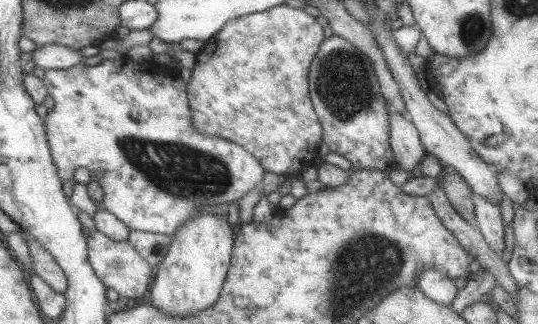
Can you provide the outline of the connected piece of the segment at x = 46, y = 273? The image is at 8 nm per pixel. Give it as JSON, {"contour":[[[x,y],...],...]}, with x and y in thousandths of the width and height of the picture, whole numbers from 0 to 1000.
{"contour":[[[35,704],[48,738],[59,787],[59,840],[74,852],[102,898],[121,904],[126,898],[128,861],[119,830],[106,812],[104,793],[58,719],[52,707]]]}

